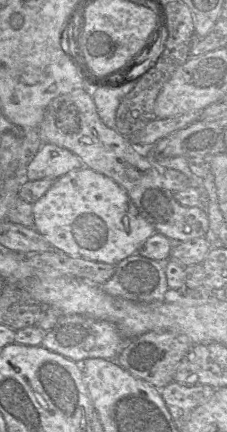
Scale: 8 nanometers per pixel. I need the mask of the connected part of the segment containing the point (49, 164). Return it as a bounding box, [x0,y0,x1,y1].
[27,143,81,180]

